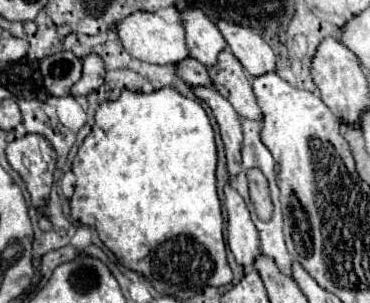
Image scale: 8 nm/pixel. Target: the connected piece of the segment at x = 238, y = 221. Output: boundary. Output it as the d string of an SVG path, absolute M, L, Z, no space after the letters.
M231 185L225 187L225 207L227 207L227 245L235 255L235 261L243 267L249 267L261 255L259 235L249 217L249 209L243 197Z

